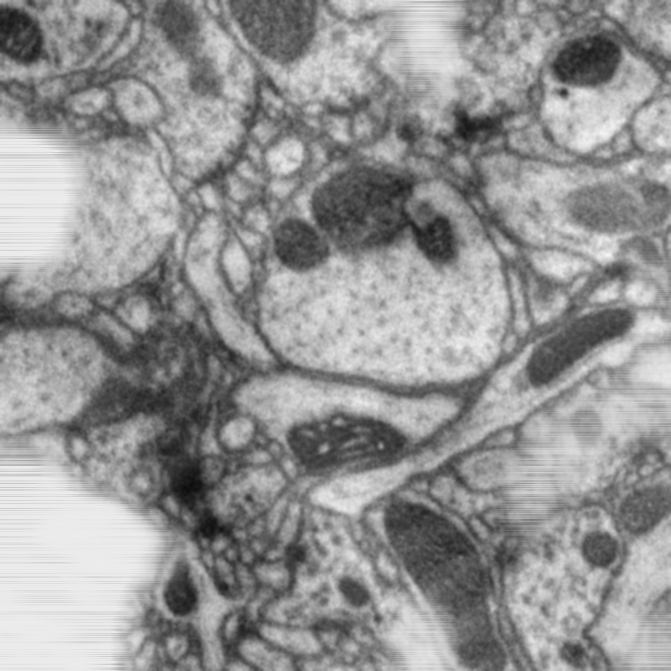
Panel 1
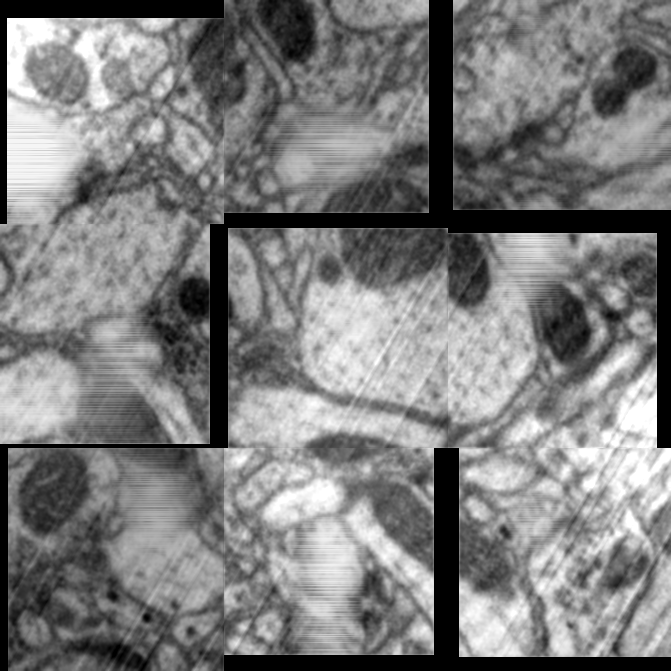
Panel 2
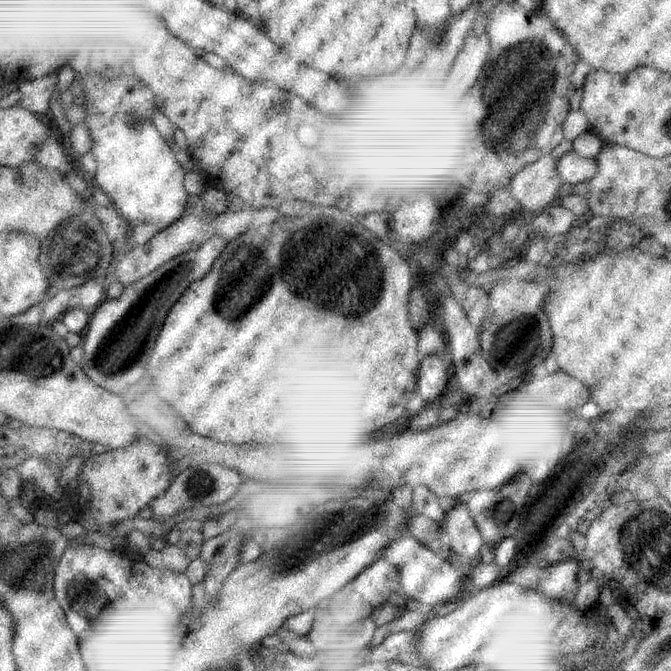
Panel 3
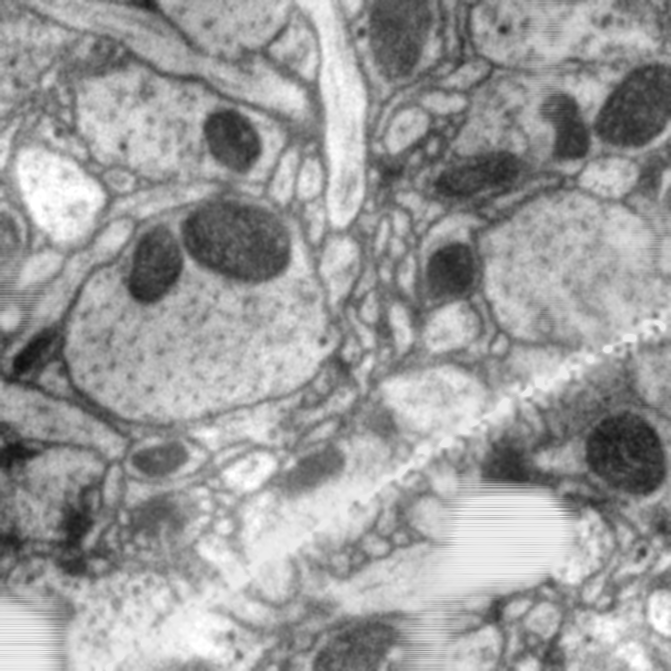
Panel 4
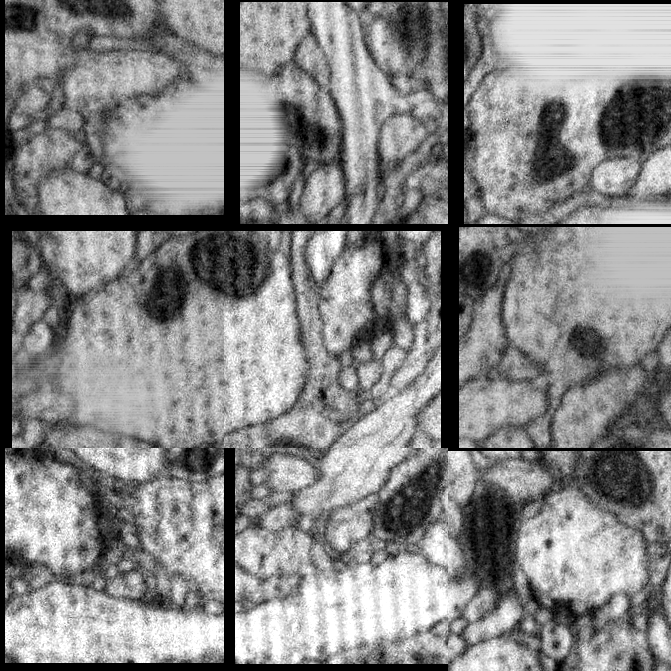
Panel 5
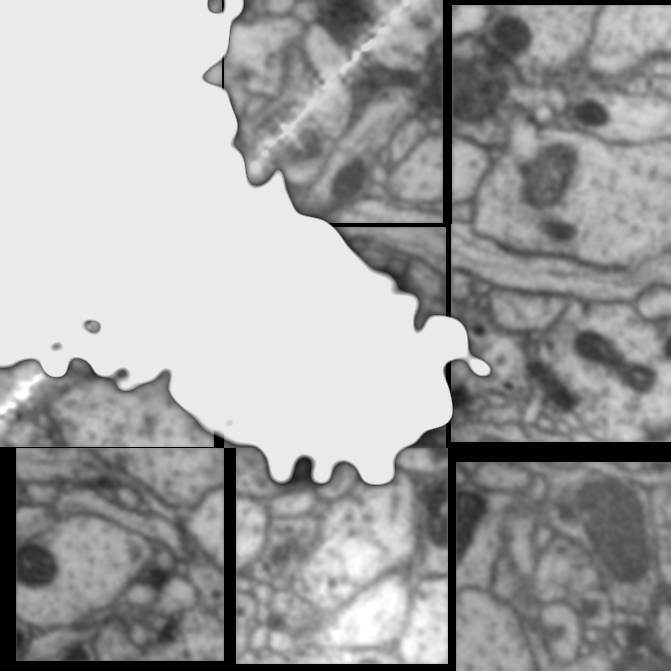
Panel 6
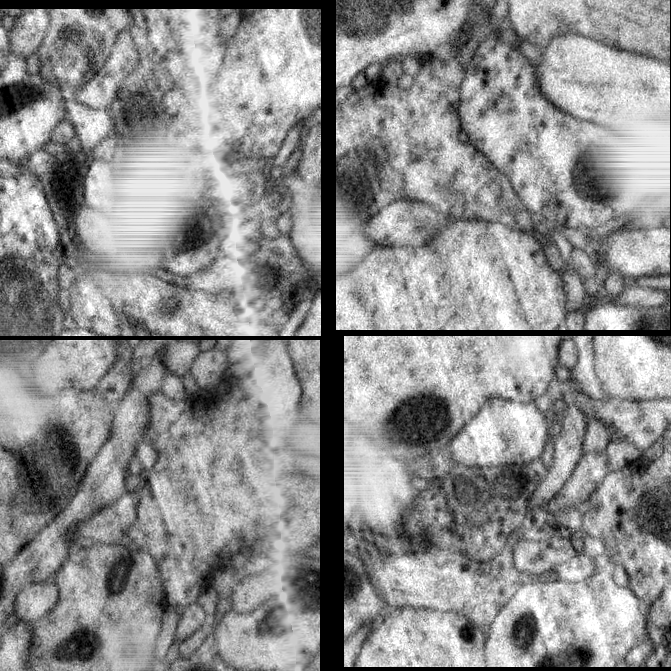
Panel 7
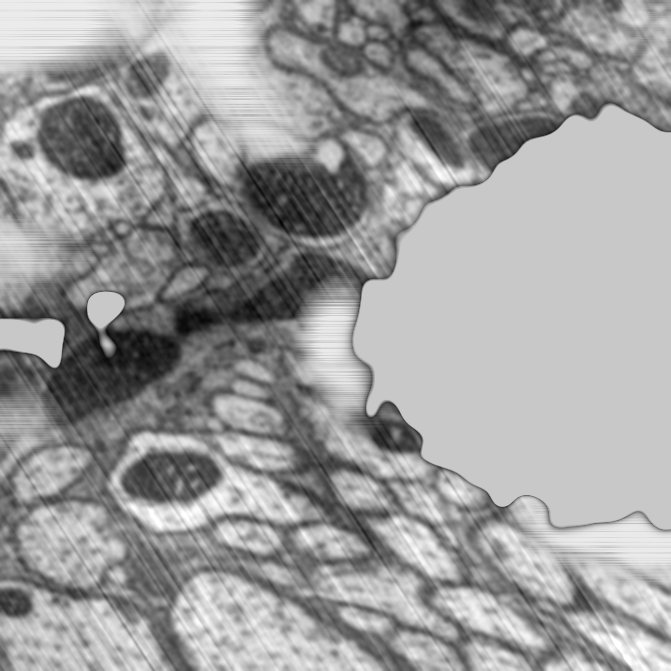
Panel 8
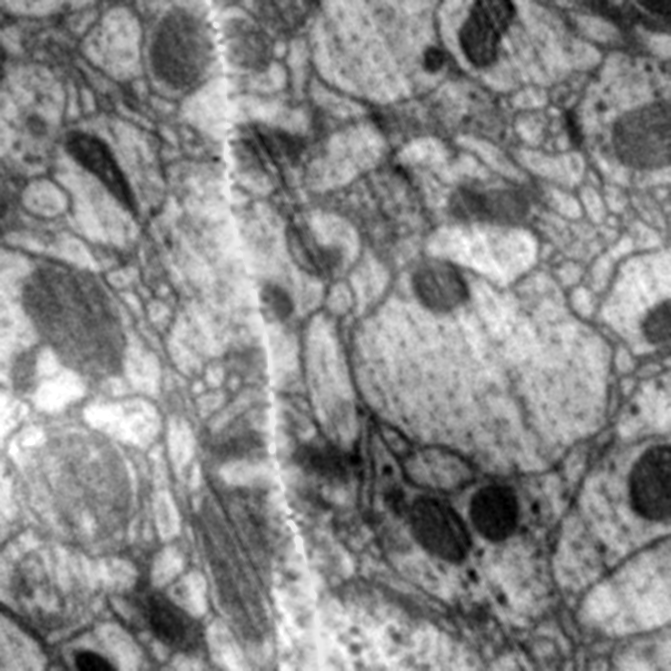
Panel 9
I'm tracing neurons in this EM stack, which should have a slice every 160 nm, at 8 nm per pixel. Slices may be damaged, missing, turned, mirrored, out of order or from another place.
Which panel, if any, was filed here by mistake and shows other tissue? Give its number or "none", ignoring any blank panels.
8

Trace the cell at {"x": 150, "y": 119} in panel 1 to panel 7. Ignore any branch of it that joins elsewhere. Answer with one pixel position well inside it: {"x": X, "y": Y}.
{"x": 255, "y": 588}

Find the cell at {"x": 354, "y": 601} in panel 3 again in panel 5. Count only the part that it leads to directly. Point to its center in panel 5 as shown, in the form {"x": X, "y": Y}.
{"x": 345, "y": 527}

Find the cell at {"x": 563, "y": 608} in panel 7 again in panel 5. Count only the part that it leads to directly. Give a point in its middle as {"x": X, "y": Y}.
{"x": 101, "y": 1}

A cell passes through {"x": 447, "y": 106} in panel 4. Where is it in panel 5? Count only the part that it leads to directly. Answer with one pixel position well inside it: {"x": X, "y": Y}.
{"x": 364, "y": 98}

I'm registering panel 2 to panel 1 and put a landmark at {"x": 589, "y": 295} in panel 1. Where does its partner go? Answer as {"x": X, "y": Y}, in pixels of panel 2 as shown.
{"x": 605, "y": 323}

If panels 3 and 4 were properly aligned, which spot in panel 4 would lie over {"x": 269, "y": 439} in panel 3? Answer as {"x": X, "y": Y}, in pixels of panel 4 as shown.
{"x": 206, "y": 410}

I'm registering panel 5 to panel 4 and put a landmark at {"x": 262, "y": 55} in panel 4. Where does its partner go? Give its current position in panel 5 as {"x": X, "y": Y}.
{"x": 272, "y": 65}

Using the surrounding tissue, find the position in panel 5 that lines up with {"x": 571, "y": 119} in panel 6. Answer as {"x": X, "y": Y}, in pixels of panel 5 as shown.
{"x": 645, "y": 383}

